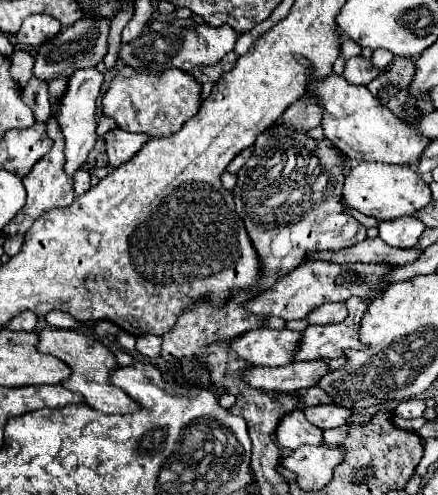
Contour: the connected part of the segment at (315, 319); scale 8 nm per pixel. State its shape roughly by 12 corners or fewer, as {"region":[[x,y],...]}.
{"region":[[325,303],[307,315],[311,325],[341,323],[345,303]]}

